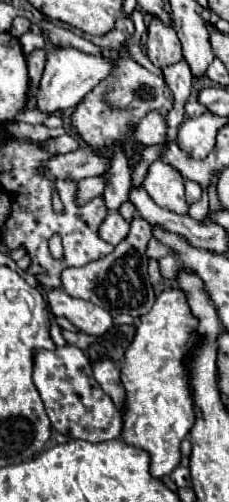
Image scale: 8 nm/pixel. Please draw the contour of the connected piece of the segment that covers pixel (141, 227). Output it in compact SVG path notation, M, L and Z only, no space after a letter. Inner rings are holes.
M135 215L135 219L131 221L129 235L115 247L111 255L99 261L91 261L83 267L67 267L61 271L63 291L71 297L79 297L99 305L101 309L107 309L111 317L127 313L139 319L155 303L153 285L147 275L147 255L145 255L149 239L151 239L151 225L141 215Z

